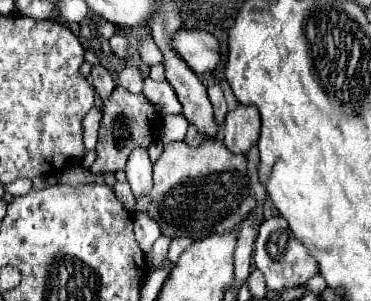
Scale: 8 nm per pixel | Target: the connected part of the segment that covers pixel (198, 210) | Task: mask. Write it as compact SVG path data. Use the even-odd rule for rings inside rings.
M215 138L205 140L205 142L203 142L201 146L197 146L197 148L187 146L185 142L171 142L171 144L167 144L167 146L163 148L161 156L157 158L157 162L153 164L153 188L151 188L145 196L135 198L135 214L147 214L149 218L153 218L153 220L161 226L161 234L171 236L171 238L175 238L175 236L189 236L189 238L193 238L193 240L201 240L201 238L205 238L205 236L209 236L209 234L225 234L225 232L235 230L235 228L241 224L241 220L245 220L247 214L249 214L253 208L255 208L255 200L253 200L251 194L249 194L249 176L247 176L247 160L245 160L245 156L229 152L229 150L225 148L225 144L219 142L219 140L215 140Z

